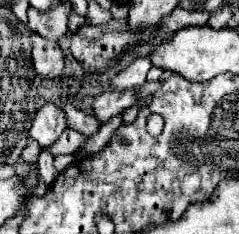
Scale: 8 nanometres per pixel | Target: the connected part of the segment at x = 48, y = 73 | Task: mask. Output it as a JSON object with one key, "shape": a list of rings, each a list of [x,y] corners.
{"shape":[[[32,33],[32,65],[40,77],[54,79],[64,69],[64,53],[60,45],[52,39],[42,39]]]}

